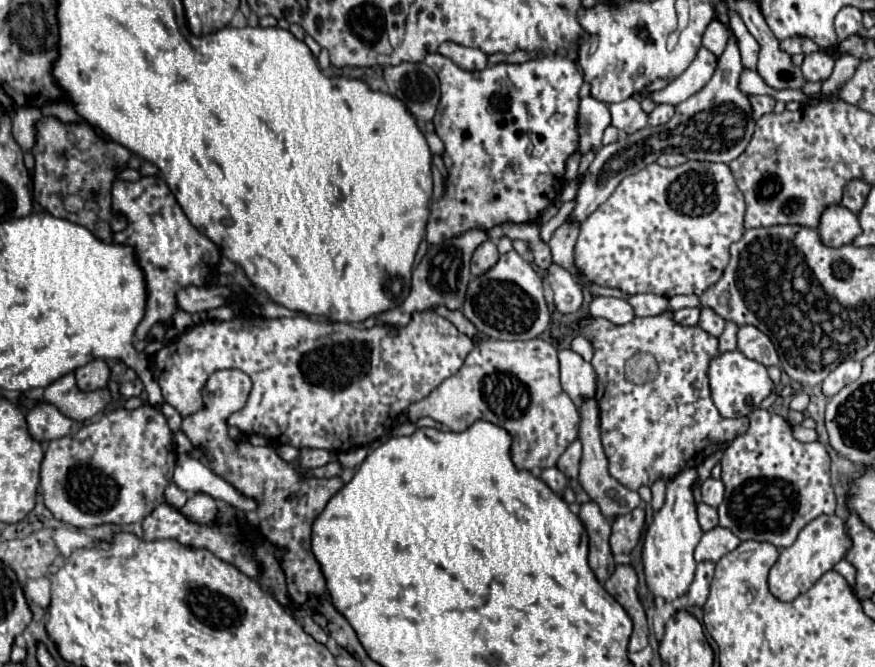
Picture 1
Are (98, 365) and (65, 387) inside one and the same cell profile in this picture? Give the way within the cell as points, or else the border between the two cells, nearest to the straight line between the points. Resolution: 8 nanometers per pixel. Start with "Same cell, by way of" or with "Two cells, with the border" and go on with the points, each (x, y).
Two cells, with the border (74, 372), (75, 379), (77, 380), (77, 385), (79, 386), (79, 389), (82, 389), (83, 391), (104, 389), (107, 386)

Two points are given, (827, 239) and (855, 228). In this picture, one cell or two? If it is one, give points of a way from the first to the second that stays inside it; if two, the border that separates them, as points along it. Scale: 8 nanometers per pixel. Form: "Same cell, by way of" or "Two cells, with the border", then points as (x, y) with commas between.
Same cell, by way of (827, 236), (841, 221)

